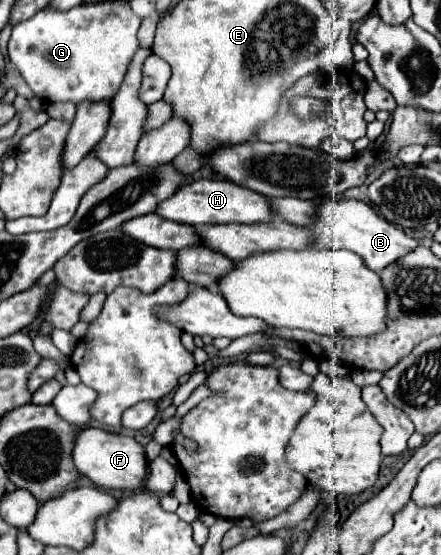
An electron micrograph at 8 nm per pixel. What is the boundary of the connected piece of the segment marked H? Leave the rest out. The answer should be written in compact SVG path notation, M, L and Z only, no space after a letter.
M199 178L195 182L185 184L173 196L163 200L155 212L159 216L165 216L167 220L191 218L191 220L179 220L181 224L191 224L191 226L229 224L229 222L255 224L255 222L267 222L273 218L273 212L267 204L265 196L261 196L249 188L243 188L235 182L229 182L229 180L209 180L209 178Z

